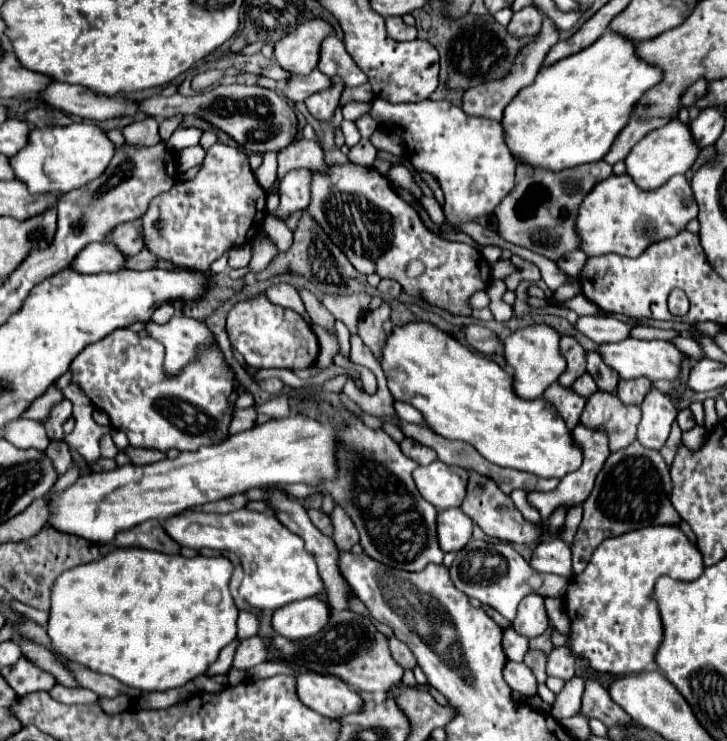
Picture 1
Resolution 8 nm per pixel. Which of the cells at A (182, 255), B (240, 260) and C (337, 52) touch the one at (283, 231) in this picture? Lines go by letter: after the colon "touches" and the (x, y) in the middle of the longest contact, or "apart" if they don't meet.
A: touches (263, 221)
B: apart
C: apart

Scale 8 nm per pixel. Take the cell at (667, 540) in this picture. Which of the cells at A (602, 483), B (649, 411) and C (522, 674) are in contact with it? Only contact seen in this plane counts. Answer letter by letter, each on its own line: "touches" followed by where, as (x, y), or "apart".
A: touches (621, 534)
B: apart
C: apart

